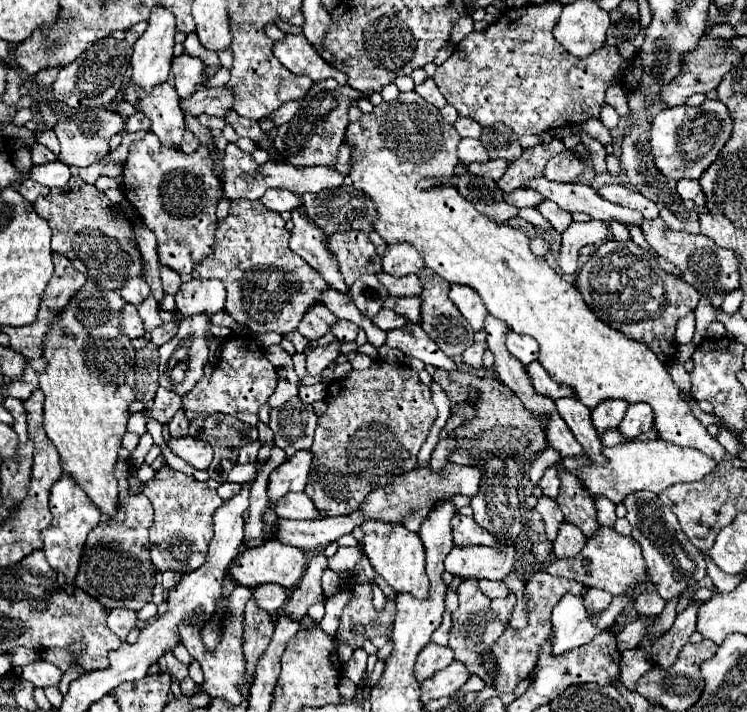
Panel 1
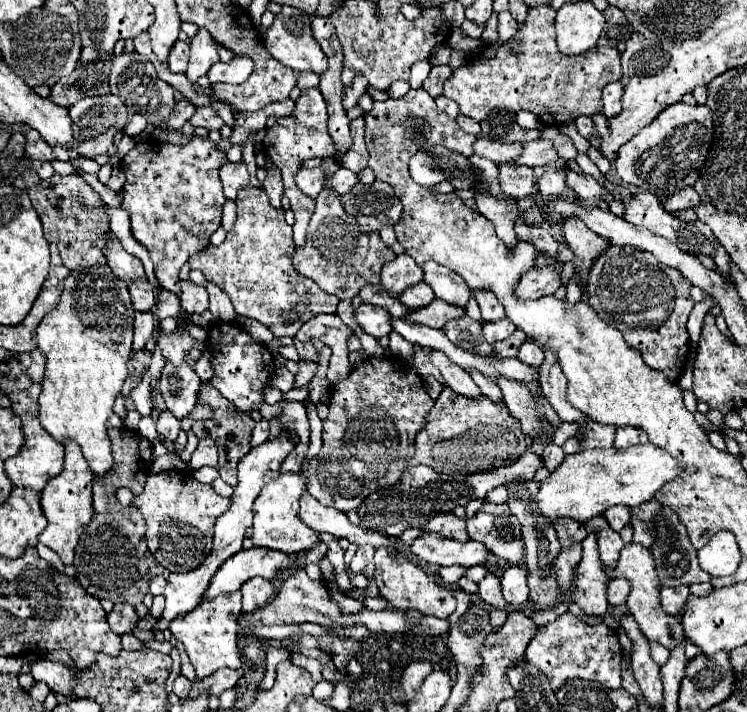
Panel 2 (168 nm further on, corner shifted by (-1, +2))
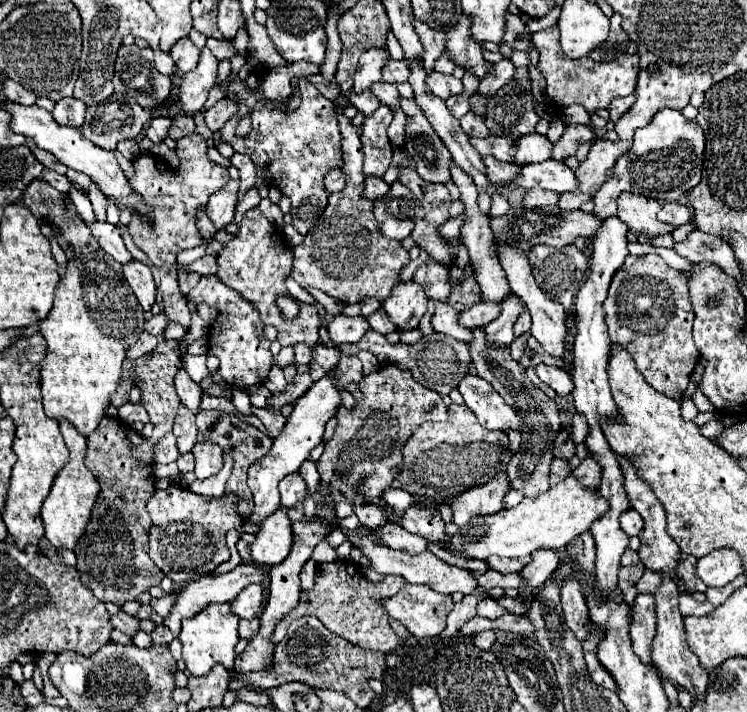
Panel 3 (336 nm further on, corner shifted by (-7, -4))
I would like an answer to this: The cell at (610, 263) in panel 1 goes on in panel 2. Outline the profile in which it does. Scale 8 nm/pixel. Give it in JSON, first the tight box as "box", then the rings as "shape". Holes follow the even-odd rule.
{"box":[586,246,694,382],"shape":[[[610,246],[592,264],[586,298],[596,314],[618,328],[624,340],[642,352],[644,362],[664,372],[670,382],[678,382],[688,358],[688,314],[694,308],[690,296],[692,284],[676,270],[666,268],[648,252],[632,250],[632,246]]]}

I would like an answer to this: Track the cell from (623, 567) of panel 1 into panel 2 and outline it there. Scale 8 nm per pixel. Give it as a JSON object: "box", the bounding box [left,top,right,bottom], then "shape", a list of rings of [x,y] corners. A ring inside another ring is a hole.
{"box":[604,542,682,650],"shape":[[[630,542],[624,546],[624,550],[620,550],[620,562],[608,570],[608,566],[604,566],[604,574],[608,578],[626,578],[630,582],[630,594],[626,600],[626,608],[628,612],[634,616],[634,620],[638,622],[640,630],[650,638],[660,642],[662,646],[666,646],[668,650],[672,650],[676,644],[682,642],[682,626],[680,622],[676,622],[672,616],[668,616],[662,608],[660,608],[660,600],[658,600],[658,578],[656,578],[656,568],[654,568],[654,558],[652,552],[648,548],[644,548],[642,544]]]}

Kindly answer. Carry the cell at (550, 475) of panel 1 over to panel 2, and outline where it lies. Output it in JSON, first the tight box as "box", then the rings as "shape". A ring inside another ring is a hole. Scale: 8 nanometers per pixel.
{"box":[542,444,564,472],"shape":[[[548,444],[546,448],[544,448],[544,452],[542,452],[542,458],[544,458],[544,468],[548,470],[548,472],[552,472],[552,470],[556,470],[556,466],[560,466],[560,462],[564,460],[564,452],[562,452],[562,448],[560,446],[554,446],[554,444]]]}

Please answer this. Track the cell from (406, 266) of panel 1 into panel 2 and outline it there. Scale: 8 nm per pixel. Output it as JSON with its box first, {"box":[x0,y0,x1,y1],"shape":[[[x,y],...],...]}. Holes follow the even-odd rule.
{"box":[382,254,422,296],"shape":[[[400,254],[392,262],[382,266],[382,284],[394,296],[402,294],[408,286],[422,282],[422,278],[422,268],[408,254]]]}

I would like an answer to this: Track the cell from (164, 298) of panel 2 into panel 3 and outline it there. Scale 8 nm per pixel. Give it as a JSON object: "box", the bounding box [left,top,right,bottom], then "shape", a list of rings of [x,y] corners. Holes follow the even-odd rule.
{"box":[144,314,168,336],"shape":[[[156,314],[156,316],[152,316],[152,318],[150,318],[150,320],[144,324],[144,332],[158,336],[158,334],[160,334],[160,332],[166,328],[166,324],[168,324],[166,314]]]}

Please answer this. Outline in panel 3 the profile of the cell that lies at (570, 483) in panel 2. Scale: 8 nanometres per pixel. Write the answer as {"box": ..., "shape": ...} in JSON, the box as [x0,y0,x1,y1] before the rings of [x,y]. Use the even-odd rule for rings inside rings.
{"box":[444,476,608,560],"shape":[[[574,476],[552,486],[548,492],[536,498],[524,498],[518,506],[506,508],[492,516],[476,516],[470,524],[462,526],[456,534],[446,536],[444,548],[460,558],[488,560],[492,554],[518,558],[528,556],[534,550],[546,548],[554,552],[564,552],[566,546],[578,538],[582,532],[590,530],[590,524],[608,510],[608,504],[598,494],[582,488]]]}

